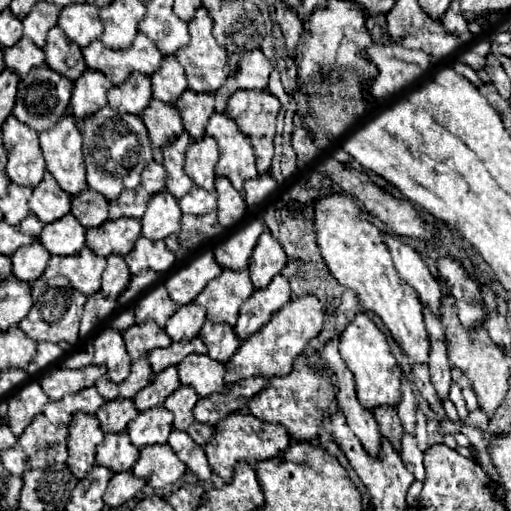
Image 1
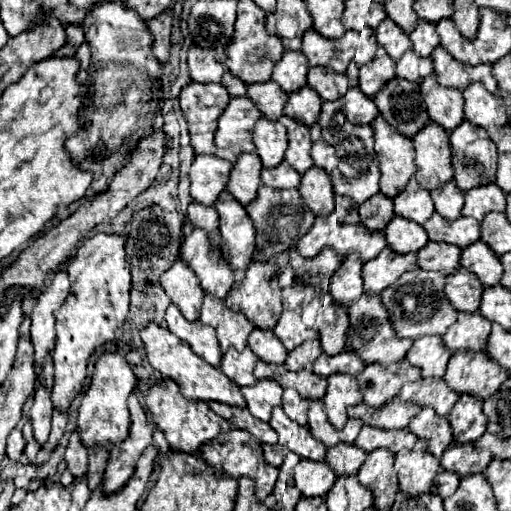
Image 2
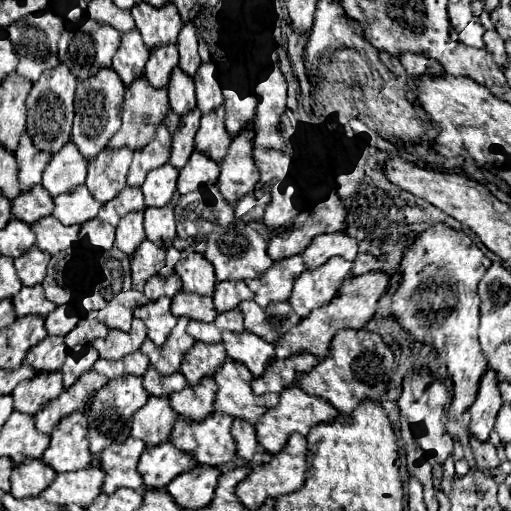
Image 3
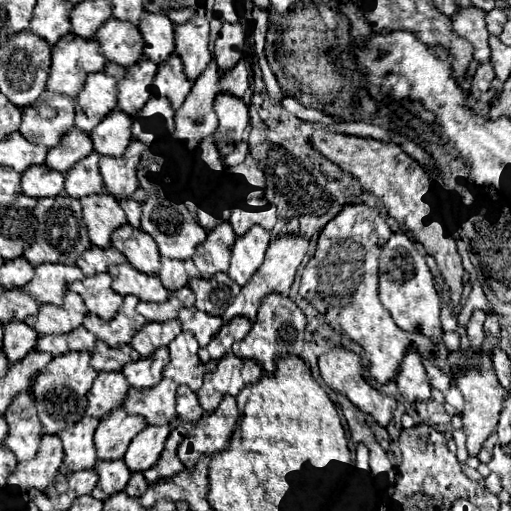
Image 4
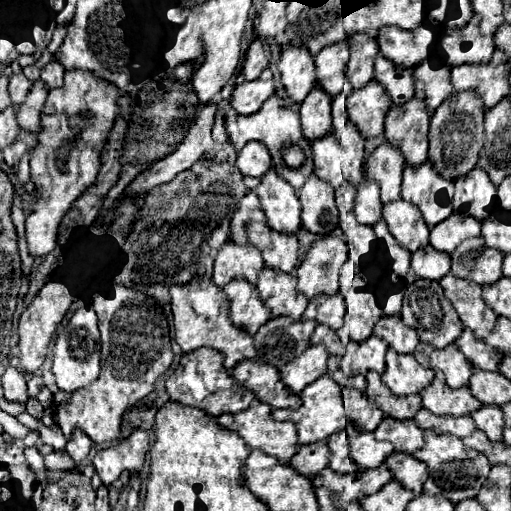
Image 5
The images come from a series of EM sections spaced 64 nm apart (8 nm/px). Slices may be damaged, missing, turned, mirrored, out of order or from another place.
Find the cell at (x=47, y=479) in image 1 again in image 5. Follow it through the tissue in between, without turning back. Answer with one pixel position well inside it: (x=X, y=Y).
(x=495, y=496)

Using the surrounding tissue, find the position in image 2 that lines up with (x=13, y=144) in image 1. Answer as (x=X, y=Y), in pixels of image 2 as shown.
(x=437, y=151)

